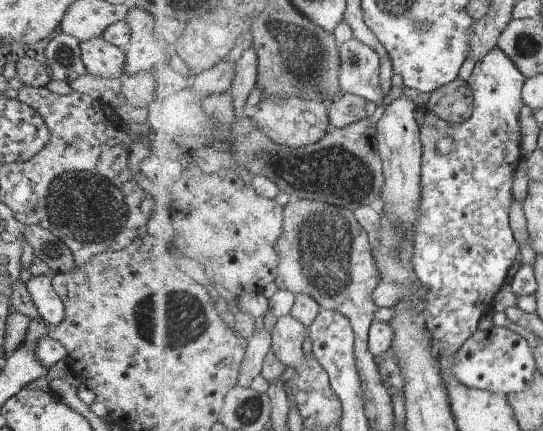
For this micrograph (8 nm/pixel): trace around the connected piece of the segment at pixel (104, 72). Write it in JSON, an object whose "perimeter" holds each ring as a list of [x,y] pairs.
{"perimeter":[[[101,36],[79,41],[79,57],[86,73],[108,81],[116,81],[119,78],[125,63],[124,50],[106,42]]]}

